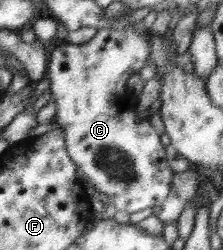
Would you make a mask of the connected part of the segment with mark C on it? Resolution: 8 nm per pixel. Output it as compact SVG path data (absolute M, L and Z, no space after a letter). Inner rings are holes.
M107 28L99 30L91 40L83 44L69 44L62 43L58 47L55 47L48 58L48 64L46 69L46 75L50 83L51 99L56 103L57 111L55 124L63 131L65 135L66 152L68 153L71 161L74 162L76 169L83 171L85 177L89 179L88 188L91 192L101 192L103 195L107 195L107 199L110 203L113 203L113 207L119 211L127 211L127 213L135 213L135 211L143 211L147 207L154 208L159 206L160 203L165 201L168 193L171 189L171 179L174 176L173 170L169 167L167 159L165 157L165 146L161 144L160 136L157 131L149 123L148 119L139 117L139 114L135 112L135 108L127 109L127 79L133 75L134 72L139 70L147 63L149 55L151 55L151 44L149 44L149 38L145 32L141 30L135 30L135 28L125 28L123 30L117 30L115 28Z

